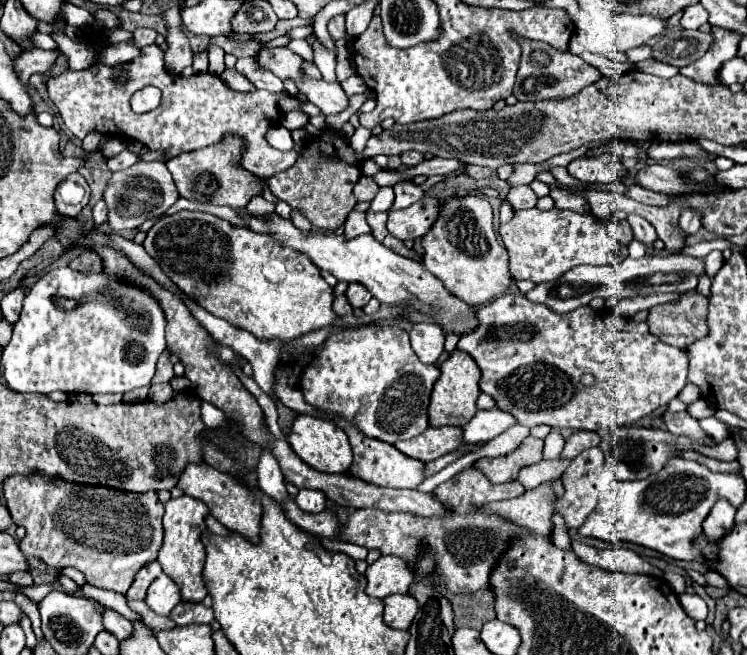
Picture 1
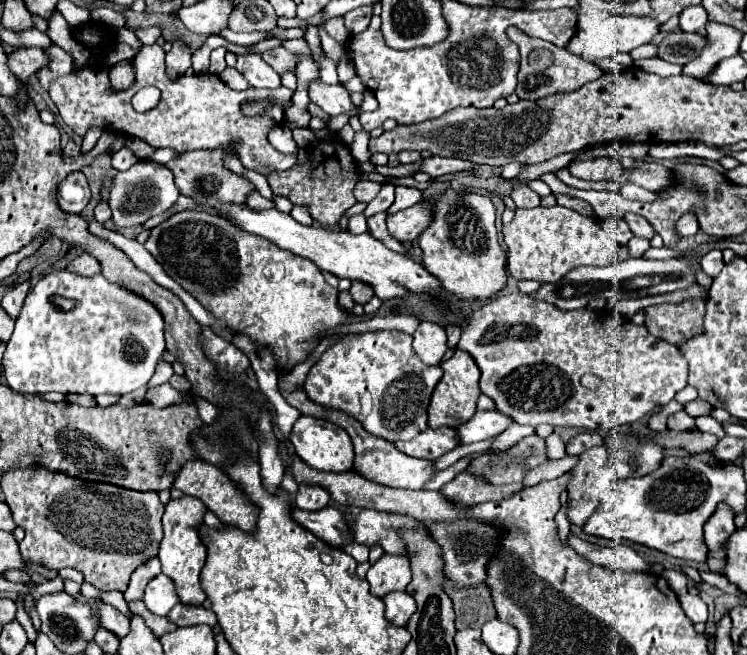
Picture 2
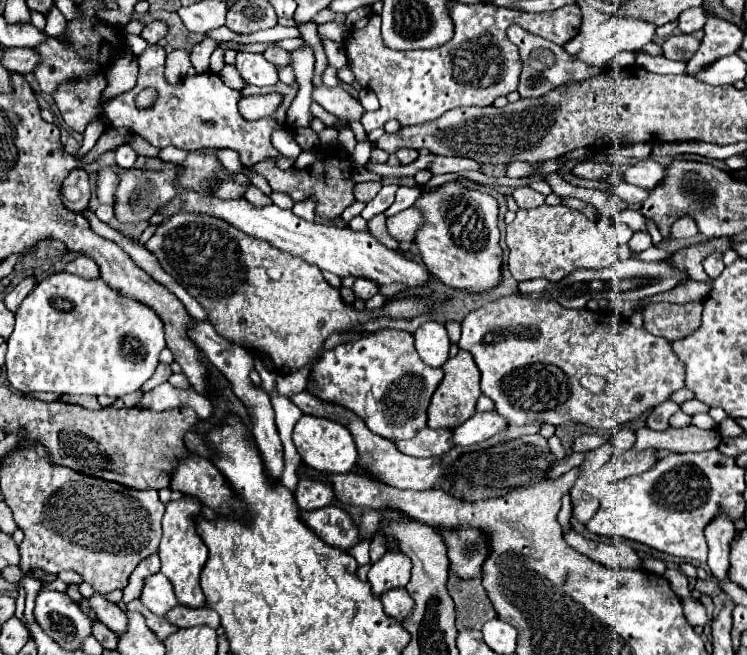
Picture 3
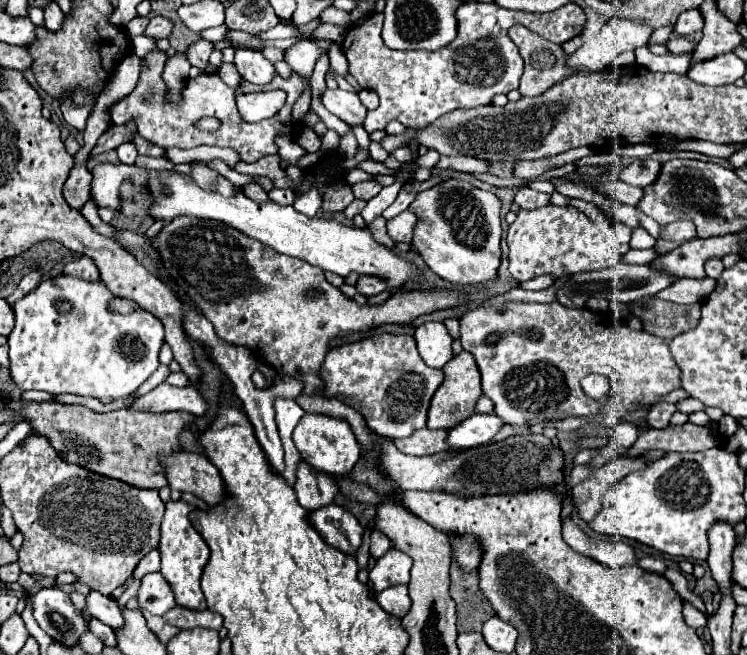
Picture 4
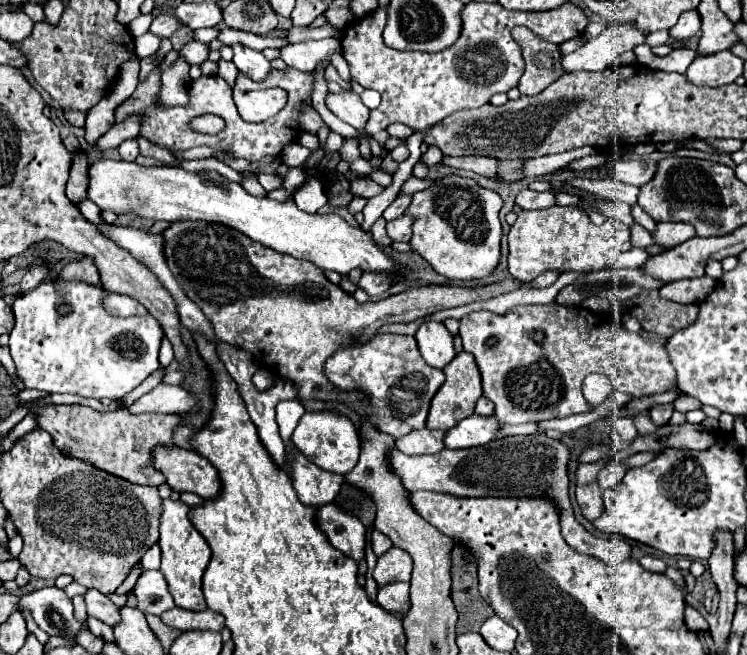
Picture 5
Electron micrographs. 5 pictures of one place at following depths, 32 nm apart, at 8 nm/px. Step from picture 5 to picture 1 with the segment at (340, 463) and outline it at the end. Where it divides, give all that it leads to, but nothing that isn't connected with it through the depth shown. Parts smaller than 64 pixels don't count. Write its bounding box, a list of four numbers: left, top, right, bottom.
[288,414,352,474]

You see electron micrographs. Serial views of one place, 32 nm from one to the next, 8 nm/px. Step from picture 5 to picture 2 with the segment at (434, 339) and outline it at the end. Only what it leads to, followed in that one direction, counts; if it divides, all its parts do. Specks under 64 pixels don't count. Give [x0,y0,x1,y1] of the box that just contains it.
[412,322,448,366]

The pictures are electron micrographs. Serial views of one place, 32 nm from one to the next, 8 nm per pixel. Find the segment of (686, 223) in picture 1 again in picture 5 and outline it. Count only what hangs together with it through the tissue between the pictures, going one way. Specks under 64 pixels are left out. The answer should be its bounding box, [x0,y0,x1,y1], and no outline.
[652,222,694,248]

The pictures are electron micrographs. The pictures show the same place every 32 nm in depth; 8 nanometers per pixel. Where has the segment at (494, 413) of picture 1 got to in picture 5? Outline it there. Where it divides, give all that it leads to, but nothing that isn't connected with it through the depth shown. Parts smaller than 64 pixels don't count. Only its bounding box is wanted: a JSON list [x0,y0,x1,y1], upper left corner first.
[444,416,500,448]

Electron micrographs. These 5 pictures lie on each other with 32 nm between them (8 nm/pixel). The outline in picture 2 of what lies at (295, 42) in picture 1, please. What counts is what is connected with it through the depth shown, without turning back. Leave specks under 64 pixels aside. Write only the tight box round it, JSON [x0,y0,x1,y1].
[282,38,312,55]

